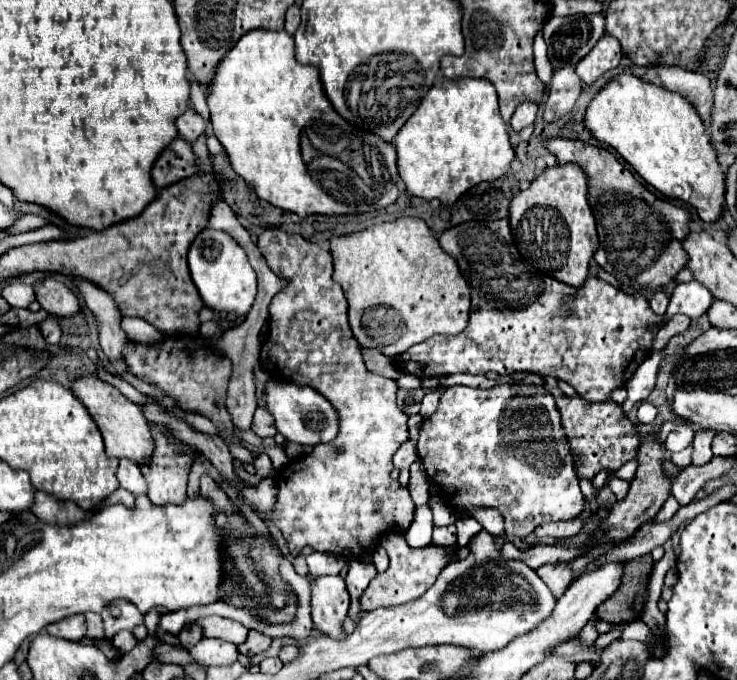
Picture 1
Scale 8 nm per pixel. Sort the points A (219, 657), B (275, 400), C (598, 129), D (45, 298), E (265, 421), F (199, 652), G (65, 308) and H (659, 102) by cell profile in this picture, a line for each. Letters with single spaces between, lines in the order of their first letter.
A F
B
C H
D G
E

